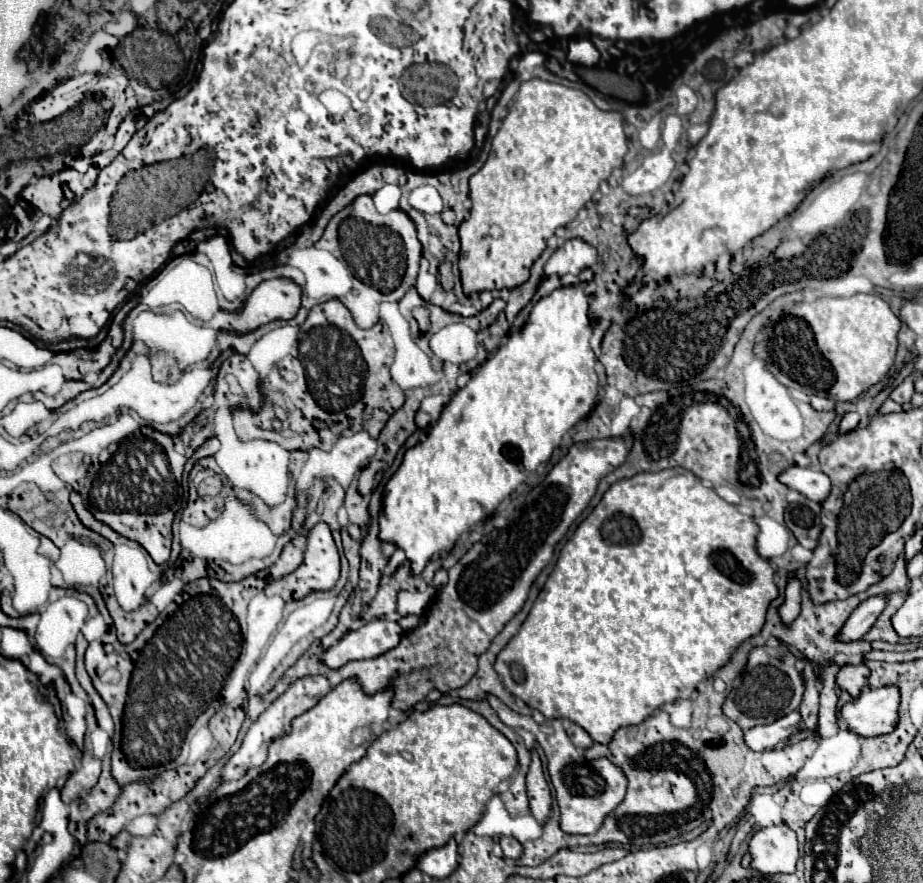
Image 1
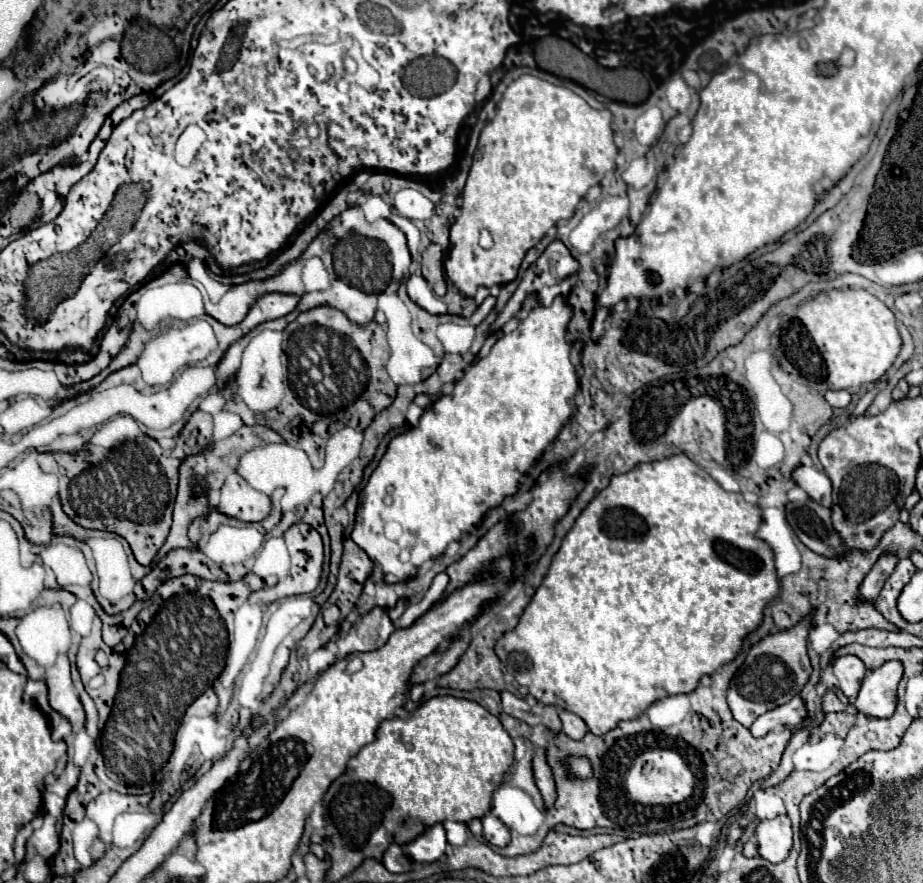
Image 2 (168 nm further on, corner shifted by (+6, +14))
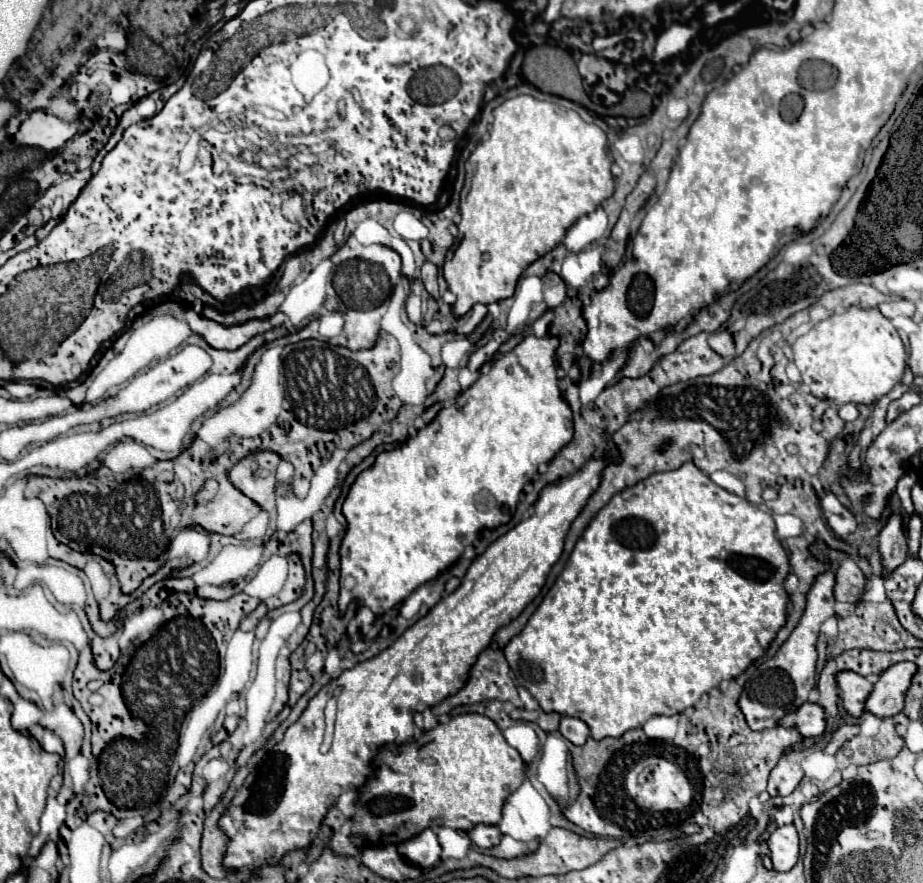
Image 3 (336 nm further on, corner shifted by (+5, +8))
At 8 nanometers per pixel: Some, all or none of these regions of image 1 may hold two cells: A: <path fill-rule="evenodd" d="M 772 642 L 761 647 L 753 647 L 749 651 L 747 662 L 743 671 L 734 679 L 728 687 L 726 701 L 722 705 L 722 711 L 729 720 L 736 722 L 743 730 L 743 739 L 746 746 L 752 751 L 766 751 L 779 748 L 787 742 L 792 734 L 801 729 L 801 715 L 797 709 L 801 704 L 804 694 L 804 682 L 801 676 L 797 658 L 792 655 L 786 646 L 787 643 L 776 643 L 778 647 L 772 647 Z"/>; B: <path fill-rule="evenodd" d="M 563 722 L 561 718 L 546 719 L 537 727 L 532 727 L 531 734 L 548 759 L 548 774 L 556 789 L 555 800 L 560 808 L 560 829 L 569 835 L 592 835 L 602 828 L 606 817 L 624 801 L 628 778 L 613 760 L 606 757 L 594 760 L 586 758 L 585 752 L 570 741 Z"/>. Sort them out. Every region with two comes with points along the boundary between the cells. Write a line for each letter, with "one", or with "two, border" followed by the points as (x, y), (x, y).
A: two, border (796, 710), (792, 710), (767, 724), (758, 724), (743, 730)
B: one

